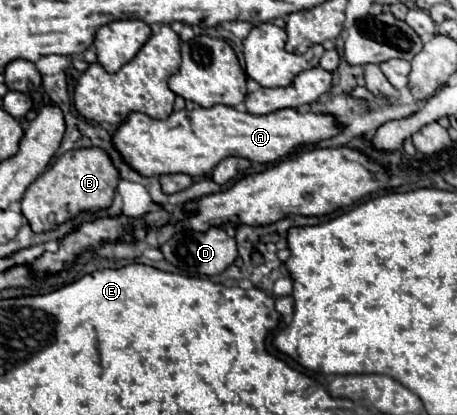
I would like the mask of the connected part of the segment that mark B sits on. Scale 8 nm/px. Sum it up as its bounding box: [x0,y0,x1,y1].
[20,149,120,233]

